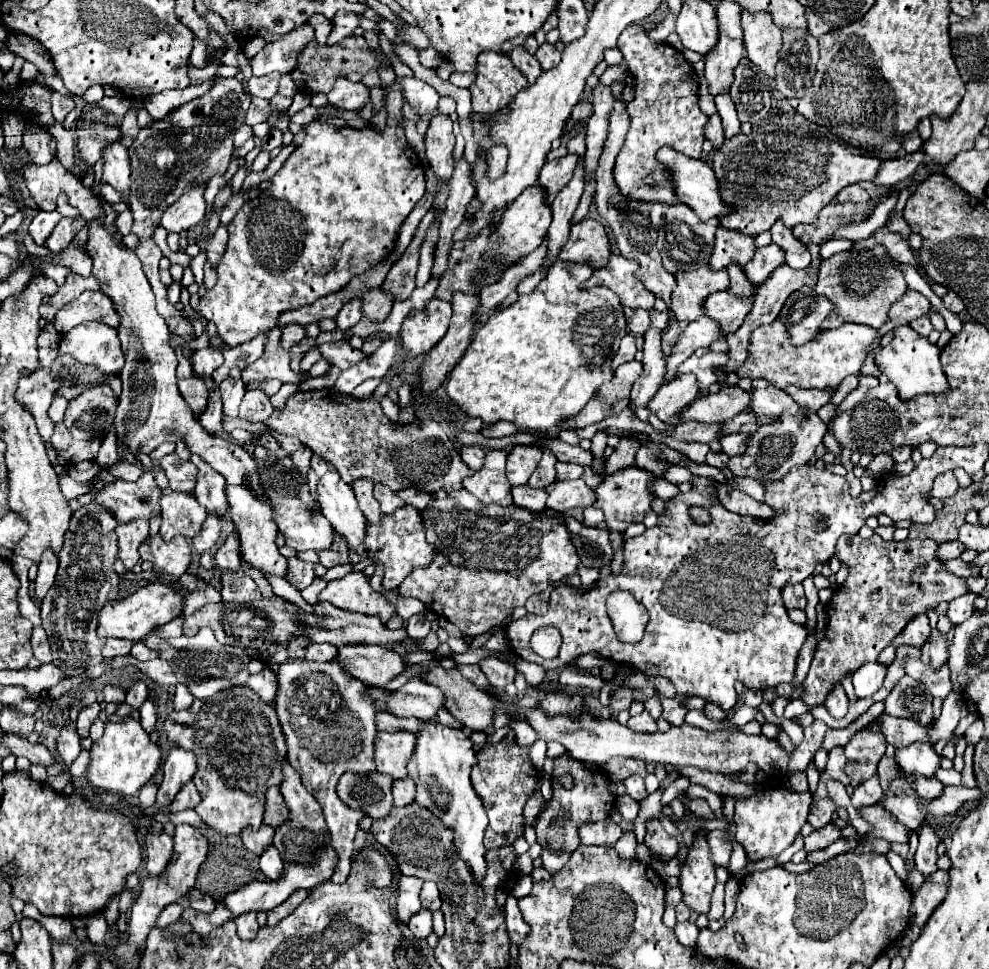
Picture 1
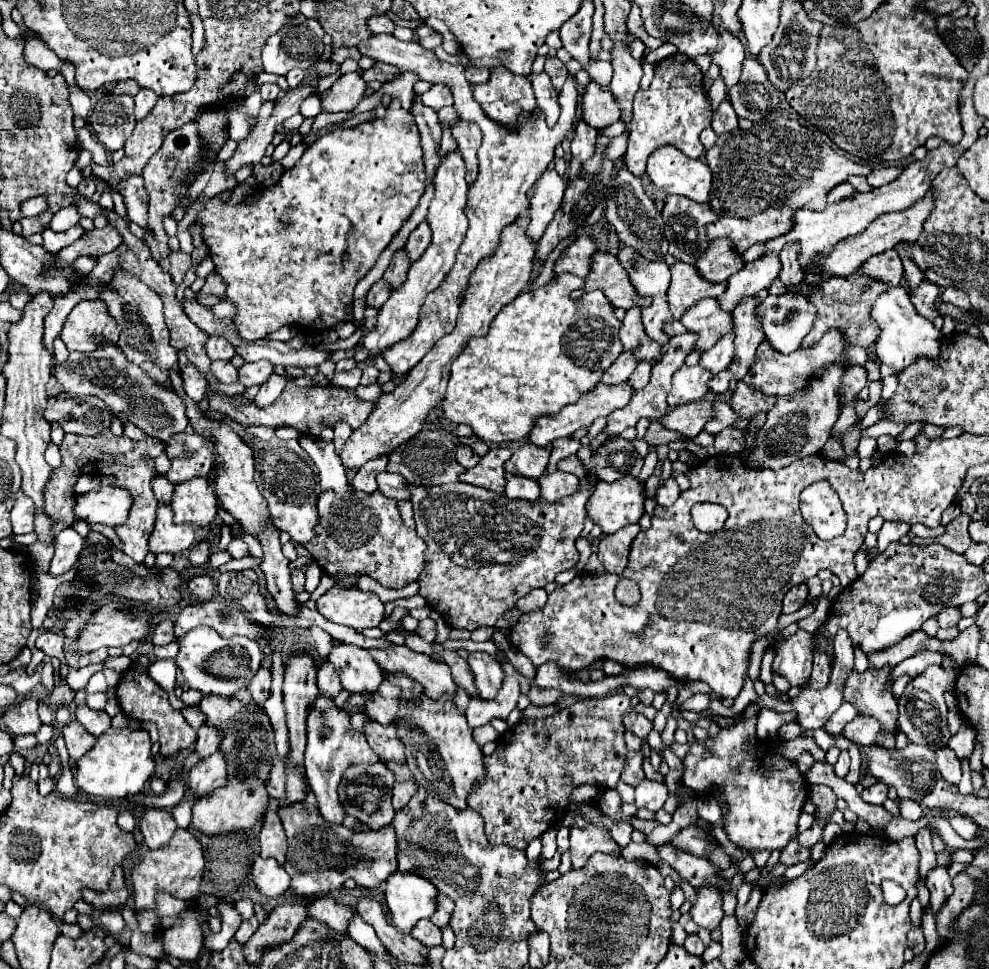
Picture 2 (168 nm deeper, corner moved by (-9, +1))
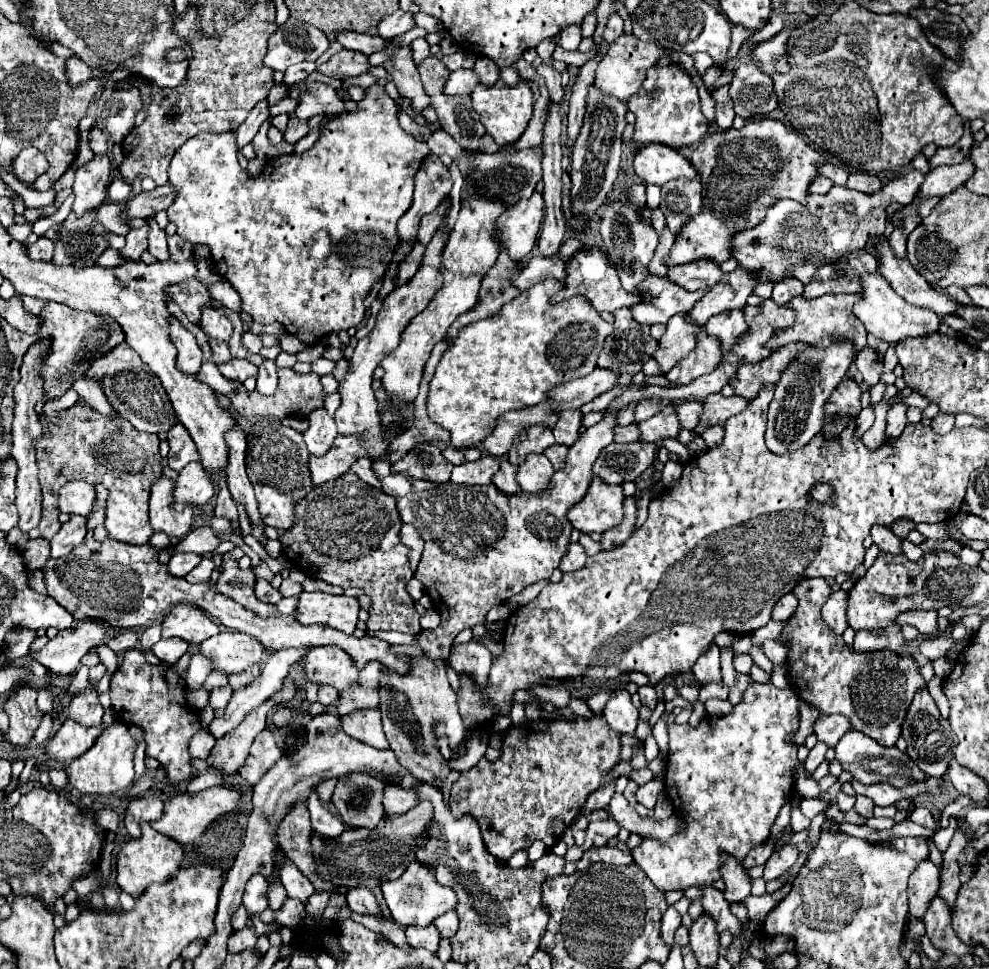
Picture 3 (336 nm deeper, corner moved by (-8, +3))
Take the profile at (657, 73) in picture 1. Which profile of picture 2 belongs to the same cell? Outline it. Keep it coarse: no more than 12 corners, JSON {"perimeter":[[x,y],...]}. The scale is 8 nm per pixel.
{"perimeter":[[687,55],[661,61],[635,93],[627,169],[675,145],[705,153],[699,133],[713,111]]}

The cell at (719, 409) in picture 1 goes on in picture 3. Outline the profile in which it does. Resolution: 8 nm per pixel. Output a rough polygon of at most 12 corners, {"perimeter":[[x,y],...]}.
{"perimeter":[[666,405],[642,421],[642,441],[678,437],[676,405]]}

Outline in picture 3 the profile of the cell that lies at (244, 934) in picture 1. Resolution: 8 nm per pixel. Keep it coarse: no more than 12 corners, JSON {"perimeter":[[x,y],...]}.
{"perimeter":[[254,927],[234,931],[228,939],[228,951],[252,949],[258,937]]}

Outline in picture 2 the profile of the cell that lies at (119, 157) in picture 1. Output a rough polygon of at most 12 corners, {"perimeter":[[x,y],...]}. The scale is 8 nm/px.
{"perimeter":[[133,175],[121,181],[119,193],[129,221],[147,229],[147,191]]}

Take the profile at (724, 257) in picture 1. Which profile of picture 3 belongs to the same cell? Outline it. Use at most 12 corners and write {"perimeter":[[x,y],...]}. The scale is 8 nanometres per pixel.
{"perimeter":[[712,259],[674,265],[666,273],[686,291],[712,289],[724,271]]}

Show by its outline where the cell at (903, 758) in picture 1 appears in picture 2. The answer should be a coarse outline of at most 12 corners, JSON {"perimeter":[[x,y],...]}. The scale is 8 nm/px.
{"perimeter":[[949,747],[937,749],[937,765],[951,785],[961,781],[961,761]]}

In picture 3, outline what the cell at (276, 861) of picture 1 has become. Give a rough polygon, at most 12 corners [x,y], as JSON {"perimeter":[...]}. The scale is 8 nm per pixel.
{"perimeter":[[252,875],[244,891],[248,913],[268,907],[270,883],[264,875]]}

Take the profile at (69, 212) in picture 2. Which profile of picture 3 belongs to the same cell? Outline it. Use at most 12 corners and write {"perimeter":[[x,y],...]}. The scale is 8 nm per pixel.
{"perimeter":[[108,155],[76,171],[74,215],[90,215],[106,201]]}

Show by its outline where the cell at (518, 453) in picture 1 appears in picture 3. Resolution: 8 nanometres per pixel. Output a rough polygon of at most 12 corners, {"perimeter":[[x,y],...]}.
{"perimeter":[[530,427],[508,453],[512,465],[522,465],[530,453],[554,445],[552,429]]}

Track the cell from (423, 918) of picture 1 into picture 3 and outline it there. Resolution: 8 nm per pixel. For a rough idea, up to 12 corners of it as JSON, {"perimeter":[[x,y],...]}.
{"perimeter":[[434,925],[406,927],[412,947],[436,953],[440,935]]}

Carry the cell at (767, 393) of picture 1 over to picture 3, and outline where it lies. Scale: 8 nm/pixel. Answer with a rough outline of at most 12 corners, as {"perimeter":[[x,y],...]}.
{"perimeter":[[722,393],[706,399],[700,435],[712,425],[724,425],[744,411],[750,401],[740,395]]}

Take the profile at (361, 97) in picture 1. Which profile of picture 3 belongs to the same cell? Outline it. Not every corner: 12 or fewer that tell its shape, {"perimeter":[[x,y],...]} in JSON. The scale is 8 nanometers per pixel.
{"perimeter":[[310,83],[298,101],[296,117],[340,115],[338,91]]}

